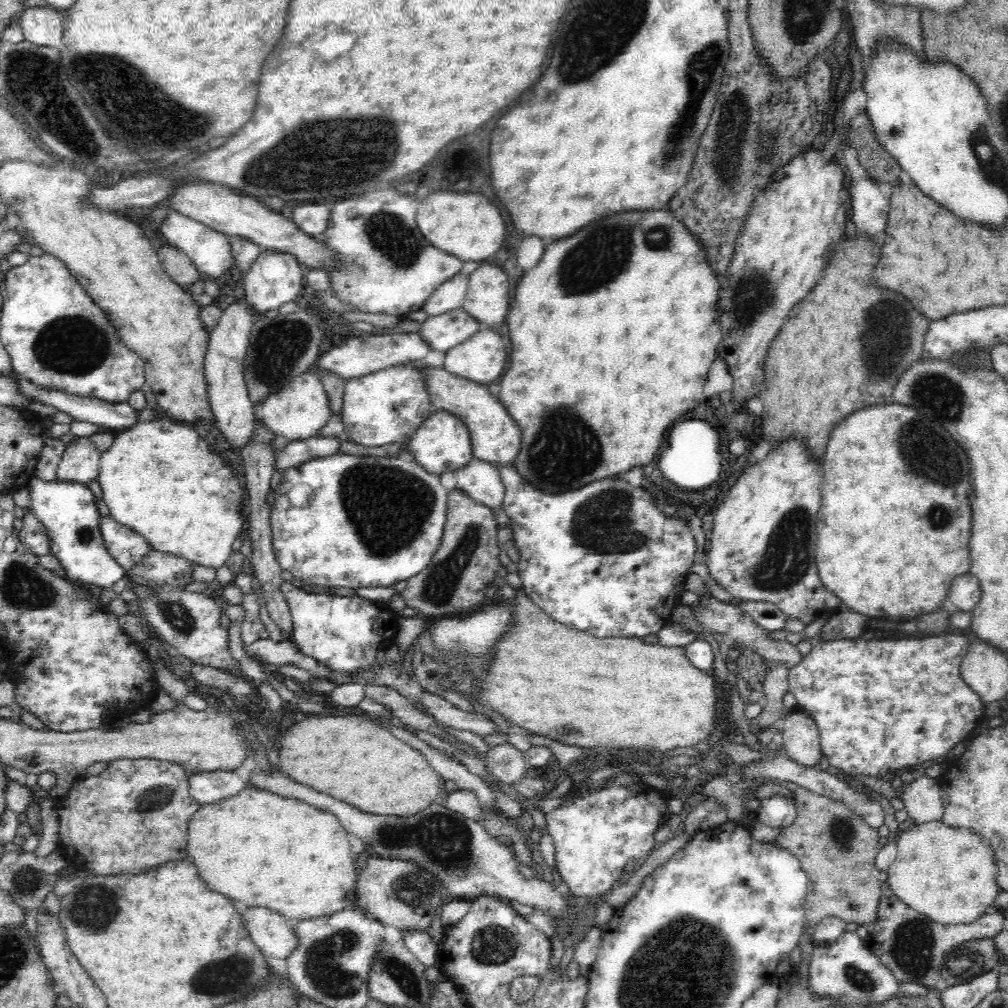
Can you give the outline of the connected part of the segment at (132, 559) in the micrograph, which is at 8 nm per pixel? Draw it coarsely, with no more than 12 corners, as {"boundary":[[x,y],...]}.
{"boundary":[[100,516],[108,553],[126,575],[153,550],[144,536]]}

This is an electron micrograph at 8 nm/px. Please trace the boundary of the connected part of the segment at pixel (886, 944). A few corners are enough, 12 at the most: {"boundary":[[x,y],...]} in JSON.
{"boundary":[[895,895],[855,931],[899,983],[929,990],[946,952],[993,939],[1000,910],[940,924]]}

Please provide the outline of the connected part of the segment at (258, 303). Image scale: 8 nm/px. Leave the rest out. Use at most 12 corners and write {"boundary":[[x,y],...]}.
{"boundary":[[262,251],[244,278],[256,314],[300,296],[306,276],[290,254]]}

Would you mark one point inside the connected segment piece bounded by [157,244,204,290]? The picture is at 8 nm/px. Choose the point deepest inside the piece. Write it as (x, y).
(180, 268)

